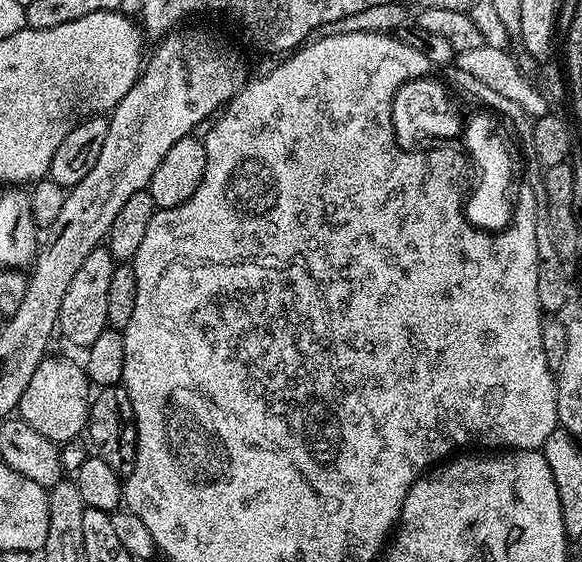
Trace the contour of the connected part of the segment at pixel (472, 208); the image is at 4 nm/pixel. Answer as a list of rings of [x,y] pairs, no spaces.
[[[478,112],[480,113],[470,119],[467,118],[462,130],[463,148],[468,152],[475,173],[478,173],[474,191],[471,196],[467,196],[465,202],[465,217],[476,228],[499,231],[508,225],[514,212],[512,190],[510,191],[514,167],[512,157],[498,131],[499,122],[487,112]]]

